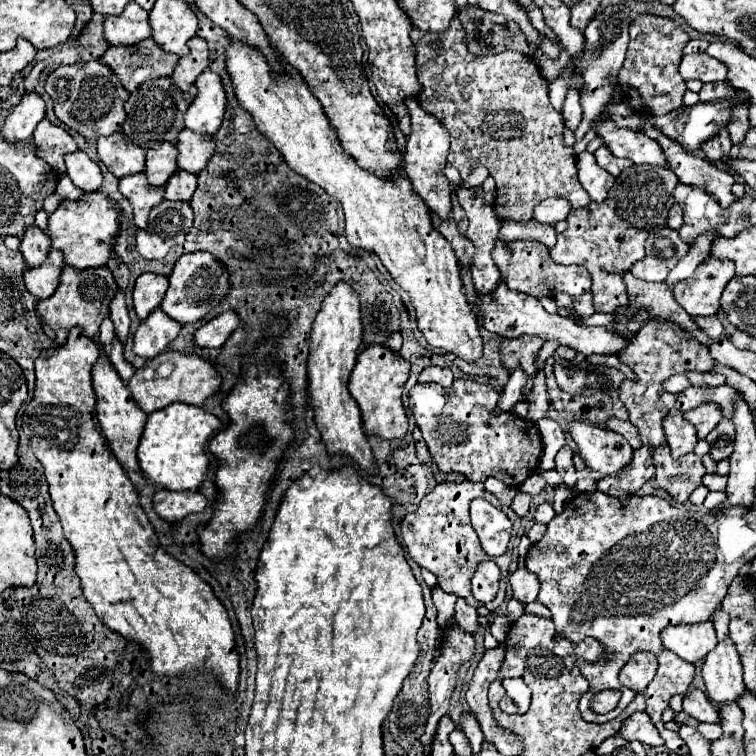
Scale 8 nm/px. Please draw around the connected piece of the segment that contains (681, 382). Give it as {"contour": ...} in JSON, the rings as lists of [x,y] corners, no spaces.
{"contour":[[[673,375],[669,379],[665,379],[665,391],[669,393],[679,393],[679,391],[685,391],[691,383],[683,377],[683,375]]]}

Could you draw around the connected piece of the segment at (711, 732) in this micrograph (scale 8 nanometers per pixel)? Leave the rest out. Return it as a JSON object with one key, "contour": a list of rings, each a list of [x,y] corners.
{"contour":[[[699,723],[699,725],[697,725],[697,729],[699,729],[699,731],[701,731],[701,735],[703,735],[705,739],[709,739],[709,741],[715,741],[715,739],[719,739],[719,737],[721,737],[721,727],[717,727],[717,725]]]}

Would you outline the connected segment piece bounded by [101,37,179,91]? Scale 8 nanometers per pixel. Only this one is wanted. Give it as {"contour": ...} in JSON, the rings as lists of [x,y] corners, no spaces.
{"contour":[[[149,37],[137,43],[137,47],[109,47],[101,61],[115,71],[127,91],[133,91],[149,79],[171,75],[179,57],[161,51],[161,47],[153,43],[153,37]]]}

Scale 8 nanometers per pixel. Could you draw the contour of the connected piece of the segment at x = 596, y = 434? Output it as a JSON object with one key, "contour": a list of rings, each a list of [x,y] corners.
{"contour":[[[569,421],[567,429],[579,447],[583,463],[601,475],[617,475],[633,455],[627,439],[605,427],[585,421]]]}

